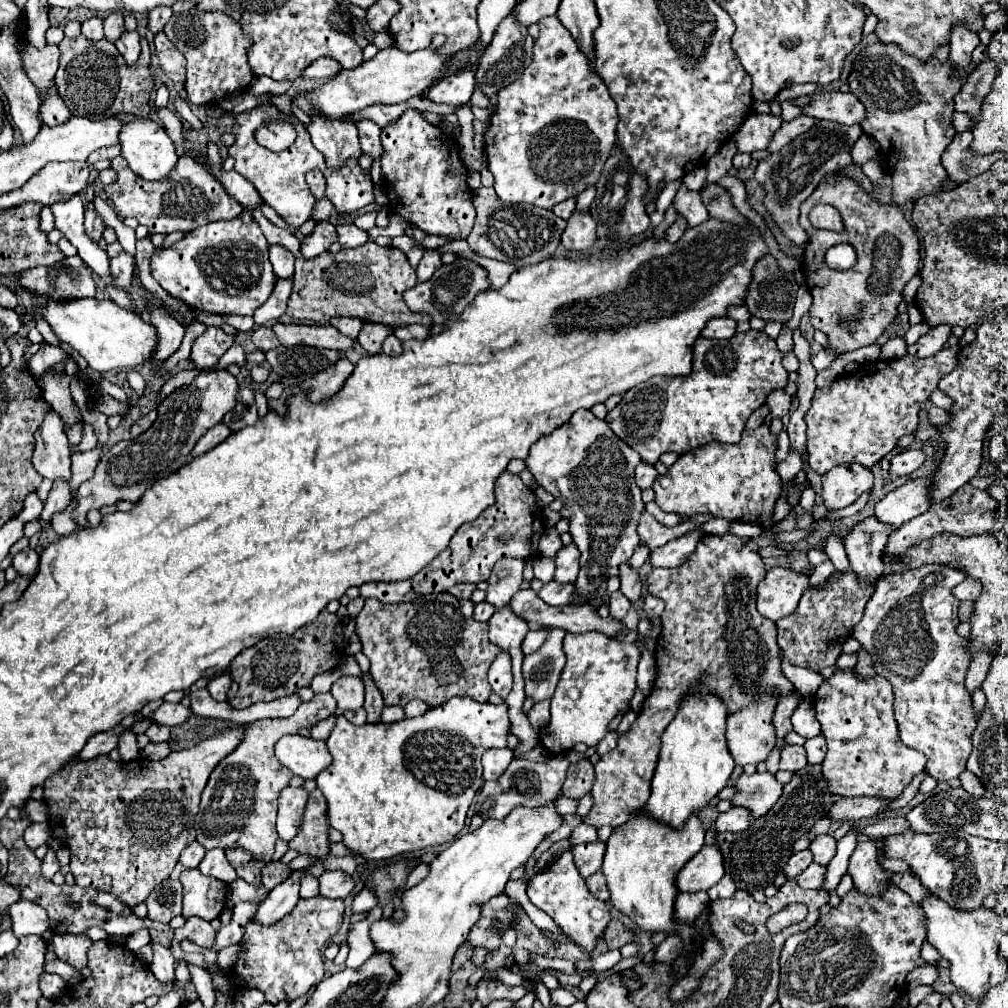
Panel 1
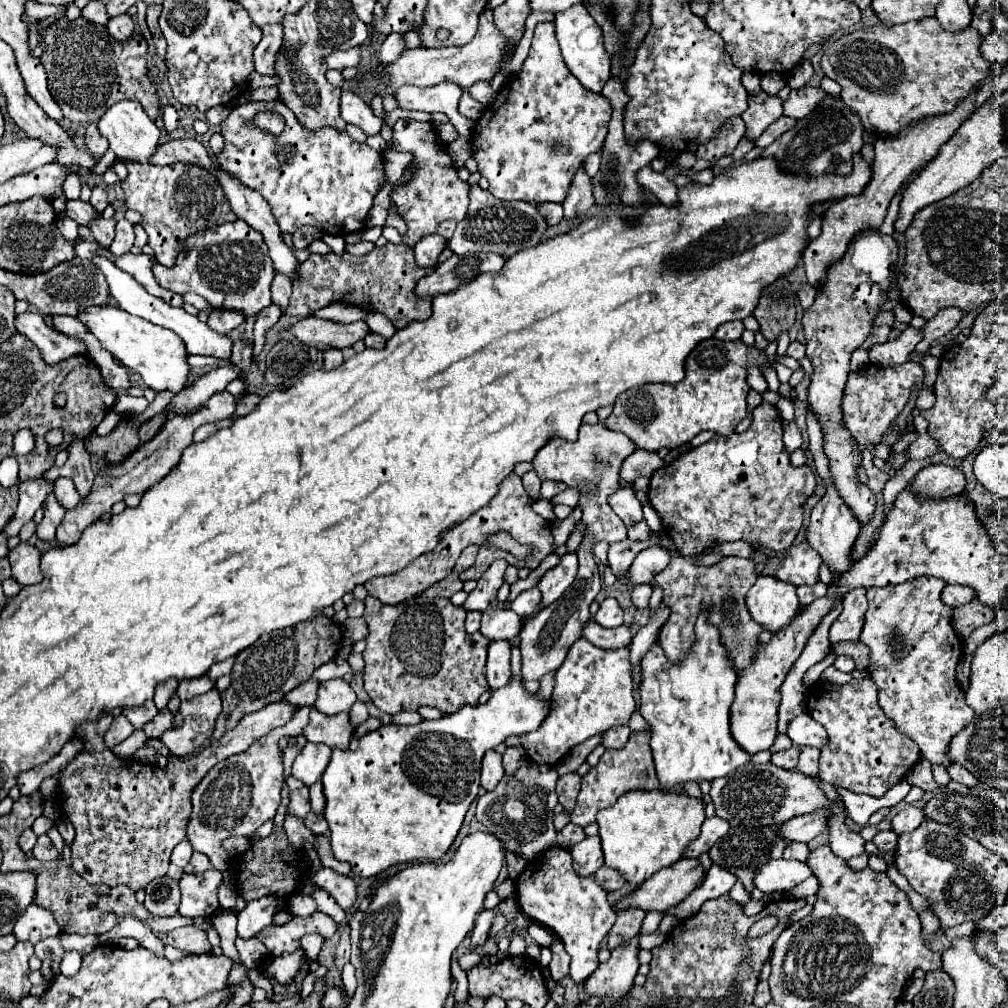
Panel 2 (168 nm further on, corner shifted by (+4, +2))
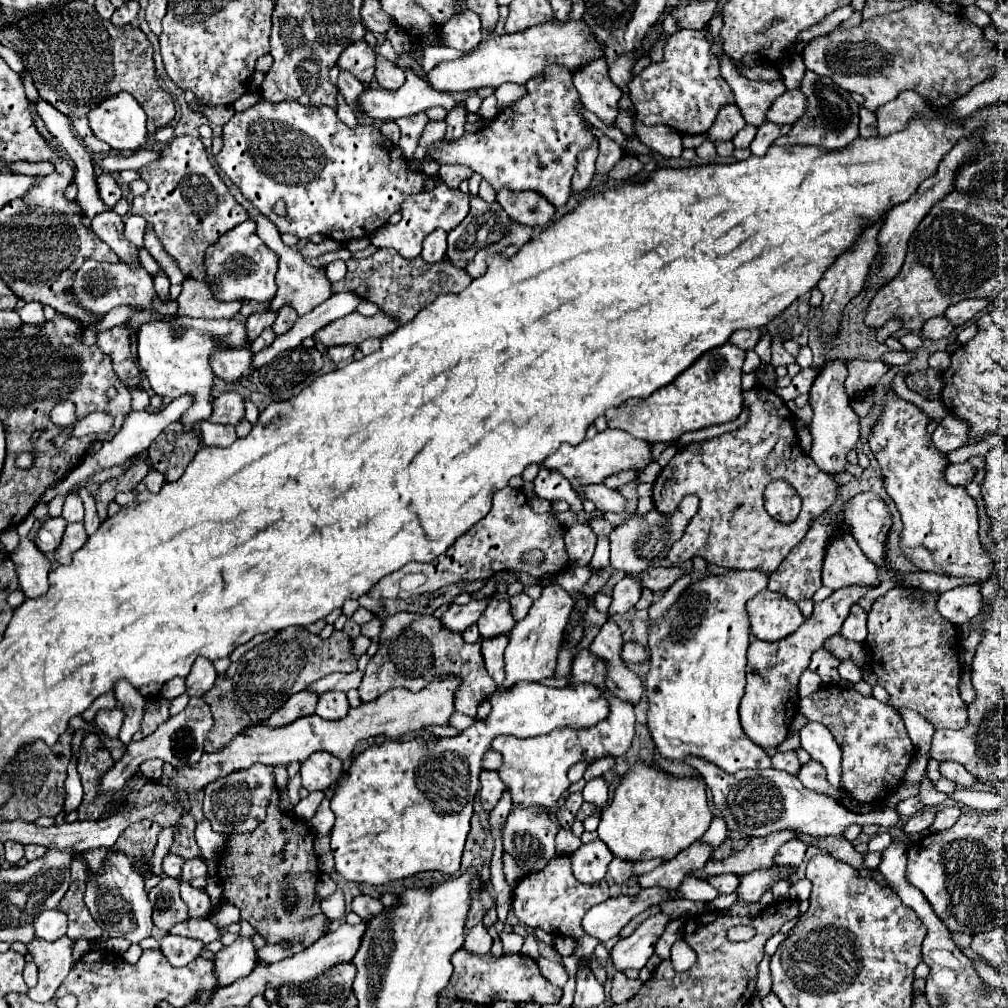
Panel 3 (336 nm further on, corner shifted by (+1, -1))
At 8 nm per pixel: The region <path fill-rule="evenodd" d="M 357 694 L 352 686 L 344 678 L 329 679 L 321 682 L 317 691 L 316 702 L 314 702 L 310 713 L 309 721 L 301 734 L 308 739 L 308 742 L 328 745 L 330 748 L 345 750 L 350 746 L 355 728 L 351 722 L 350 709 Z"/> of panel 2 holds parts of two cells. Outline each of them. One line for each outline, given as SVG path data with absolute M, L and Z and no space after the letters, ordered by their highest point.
M344 678L329 679L321 682L317 691L316 702L313 708L325 715L337 715L350 712L357 694Z
M311 708L309 721L301 734L308 742L328 745L330 748L345 750L350 746L355 728L349 712L325 715Z

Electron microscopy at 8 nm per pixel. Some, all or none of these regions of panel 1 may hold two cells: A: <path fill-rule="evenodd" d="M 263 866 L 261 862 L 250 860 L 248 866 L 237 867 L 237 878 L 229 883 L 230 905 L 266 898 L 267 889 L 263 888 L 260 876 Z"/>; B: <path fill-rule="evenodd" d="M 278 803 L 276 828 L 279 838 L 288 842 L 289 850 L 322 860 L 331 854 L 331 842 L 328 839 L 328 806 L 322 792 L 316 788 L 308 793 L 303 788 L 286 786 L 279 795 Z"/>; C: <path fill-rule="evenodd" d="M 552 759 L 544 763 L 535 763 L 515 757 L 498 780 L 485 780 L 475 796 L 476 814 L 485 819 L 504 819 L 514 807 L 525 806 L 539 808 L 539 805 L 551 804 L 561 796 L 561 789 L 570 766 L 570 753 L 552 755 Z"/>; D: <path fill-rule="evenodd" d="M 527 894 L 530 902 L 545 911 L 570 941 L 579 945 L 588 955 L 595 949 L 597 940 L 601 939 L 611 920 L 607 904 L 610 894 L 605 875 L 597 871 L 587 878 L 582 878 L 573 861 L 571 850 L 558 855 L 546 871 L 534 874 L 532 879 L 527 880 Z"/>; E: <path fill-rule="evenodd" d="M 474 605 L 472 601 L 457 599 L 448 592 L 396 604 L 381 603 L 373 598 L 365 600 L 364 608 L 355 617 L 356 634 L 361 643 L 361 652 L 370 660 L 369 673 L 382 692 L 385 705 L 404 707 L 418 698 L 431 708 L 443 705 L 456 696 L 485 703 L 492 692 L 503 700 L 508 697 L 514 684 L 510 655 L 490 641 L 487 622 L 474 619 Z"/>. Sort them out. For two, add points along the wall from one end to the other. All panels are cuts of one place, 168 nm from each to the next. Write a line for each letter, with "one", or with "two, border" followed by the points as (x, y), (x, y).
A: two, border (237, 876), (239, 875), (253, 886), (262, 888)
B: two, border (309, 793), (300, 817), (297, 832), (287, 841)
C: one
D: two, border (585, 878), (586, 888), (599, 900), (606, 902)
E: two, border (501, 650), (493, 659), (487, 671), (487, 681), (493, 691)

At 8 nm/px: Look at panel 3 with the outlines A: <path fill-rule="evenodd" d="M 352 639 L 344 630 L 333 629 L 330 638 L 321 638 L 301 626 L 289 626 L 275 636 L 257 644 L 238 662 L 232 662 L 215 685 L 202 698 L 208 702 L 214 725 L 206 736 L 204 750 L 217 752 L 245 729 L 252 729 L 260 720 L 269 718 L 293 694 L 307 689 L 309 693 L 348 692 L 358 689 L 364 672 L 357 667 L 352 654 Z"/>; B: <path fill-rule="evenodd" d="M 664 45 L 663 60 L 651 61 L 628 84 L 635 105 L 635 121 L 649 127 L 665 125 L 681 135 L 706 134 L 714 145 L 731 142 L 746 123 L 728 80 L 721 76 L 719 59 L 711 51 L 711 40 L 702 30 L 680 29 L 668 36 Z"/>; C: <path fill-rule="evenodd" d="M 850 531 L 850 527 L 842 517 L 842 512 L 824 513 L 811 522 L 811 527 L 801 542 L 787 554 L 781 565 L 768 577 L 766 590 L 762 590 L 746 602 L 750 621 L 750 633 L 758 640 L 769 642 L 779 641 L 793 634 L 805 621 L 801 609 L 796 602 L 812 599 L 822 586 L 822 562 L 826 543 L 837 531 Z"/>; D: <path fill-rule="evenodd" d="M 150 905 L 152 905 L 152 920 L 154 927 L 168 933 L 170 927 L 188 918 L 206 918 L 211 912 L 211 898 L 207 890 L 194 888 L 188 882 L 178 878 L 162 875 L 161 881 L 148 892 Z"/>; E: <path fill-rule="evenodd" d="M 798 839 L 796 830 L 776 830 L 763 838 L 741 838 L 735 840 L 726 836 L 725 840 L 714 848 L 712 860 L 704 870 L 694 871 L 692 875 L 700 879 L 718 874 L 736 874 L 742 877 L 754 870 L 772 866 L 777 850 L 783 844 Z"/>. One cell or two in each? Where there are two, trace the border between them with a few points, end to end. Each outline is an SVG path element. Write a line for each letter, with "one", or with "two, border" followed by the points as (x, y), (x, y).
A: two, border (358, 669), (349, 672), (332, 671), (326, 673), (305, 688)
B: two, border (735, 104), (725, 105), (716, 114), (713, 124), (706, 133)
C: two, border (767, 589), (780, 592), (795, 603)
D: two, border (180, 881), (179, 896), (186, 906), (189, 917)
E: two, border (750, 838), (747, 844), (727, 857), (719, 860), (712, 859)

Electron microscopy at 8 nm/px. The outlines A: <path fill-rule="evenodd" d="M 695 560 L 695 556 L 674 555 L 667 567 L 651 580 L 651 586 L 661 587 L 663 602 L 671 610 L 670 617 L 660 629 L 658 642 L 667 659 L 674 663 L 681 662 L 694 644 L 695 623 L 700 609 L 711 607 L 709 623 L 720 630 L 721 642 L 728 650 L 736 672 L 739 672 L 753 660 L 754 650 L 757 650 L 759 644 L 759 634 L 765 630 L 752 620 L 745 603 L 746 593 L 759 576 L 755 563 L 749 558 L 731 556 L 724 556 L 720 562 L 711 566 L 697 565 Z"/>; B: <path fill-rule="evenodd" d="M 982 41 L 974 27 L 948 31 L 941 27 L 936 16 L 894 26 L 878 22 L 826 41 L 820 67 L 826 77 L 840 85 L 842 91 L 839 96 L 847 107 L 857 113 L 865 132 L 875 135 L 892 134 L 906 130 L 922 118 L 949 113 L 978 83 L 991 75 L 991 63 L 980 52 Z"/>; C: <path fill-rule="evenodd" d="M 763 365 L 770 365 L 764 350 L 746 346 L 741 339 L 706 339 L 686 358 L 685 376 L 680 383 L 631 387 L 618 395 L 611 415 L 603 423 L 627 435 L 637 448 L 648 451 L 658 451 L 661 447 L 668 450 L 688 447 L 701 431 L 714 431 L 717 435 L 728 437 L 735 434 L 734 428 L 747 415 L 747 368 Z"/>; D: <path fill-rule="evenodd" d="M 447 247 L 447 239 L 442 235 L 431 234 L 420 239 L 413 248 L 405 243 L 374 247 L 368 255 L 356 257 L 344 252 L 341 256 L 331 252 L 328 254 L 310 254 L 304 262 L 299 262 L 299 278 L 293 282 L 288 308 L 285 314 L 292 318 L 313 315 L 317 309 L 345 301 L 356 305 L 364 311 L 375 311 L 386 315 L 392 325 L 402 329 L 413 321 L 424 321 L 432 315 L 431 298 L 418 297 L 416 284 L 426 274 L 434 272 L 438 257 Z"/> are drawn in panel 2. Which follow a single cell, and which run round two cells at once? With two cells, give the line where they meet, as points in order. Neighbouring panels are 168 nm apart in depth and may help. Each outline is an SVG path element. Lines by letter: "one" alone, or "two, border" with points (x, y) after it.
A: one
B: one
C: one
D: two, border (413, 248), (414, 260), (419, 266), (424, 268), (434, 267)

